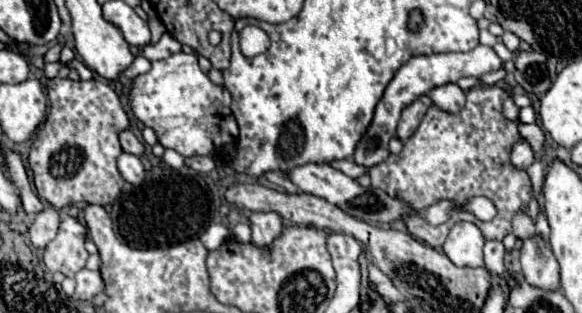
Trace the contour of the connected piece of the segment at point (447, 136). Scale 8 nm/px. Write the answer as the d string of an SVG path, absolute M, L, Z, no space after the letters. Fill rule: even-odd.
M476 86L466 92L466 106L458 114L450 114L432 106L416 132L404 142L400 154L390 154L384 162L370 168L372 188L388 190L396 198L412 202L416 208L428 208L440 200L450 200L454 204L450 220L440 226L430 226L420 216L408 218L408 232L430 244L432 248L442 248L448 230L460 220L476 222L484 238L502 240L512 232L512 216L526 208L530 202L530 178L524 170L516 170L510 164L512 144L520 138L516 122L510 122L502 114L502 102L508 94L498 86ZM472 196L486 196L494 202L498 214L490 222L478 220L474 214L464 210L464 204Z

